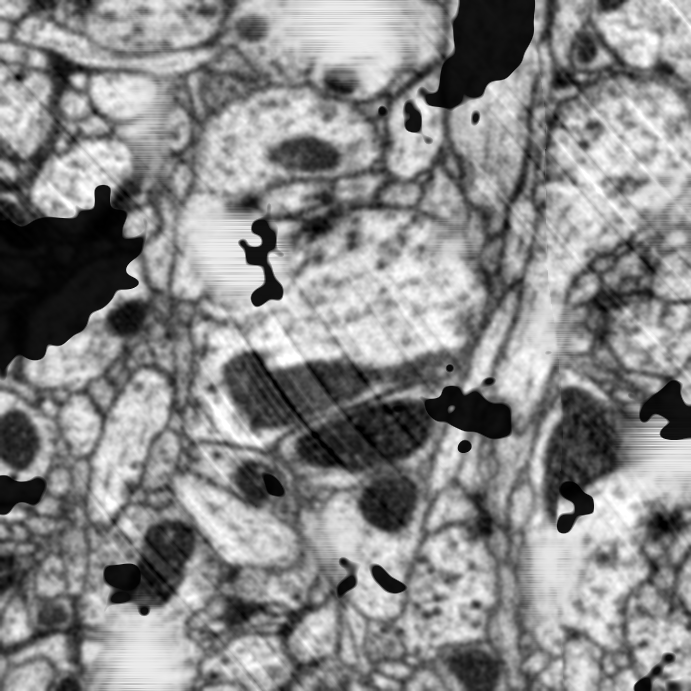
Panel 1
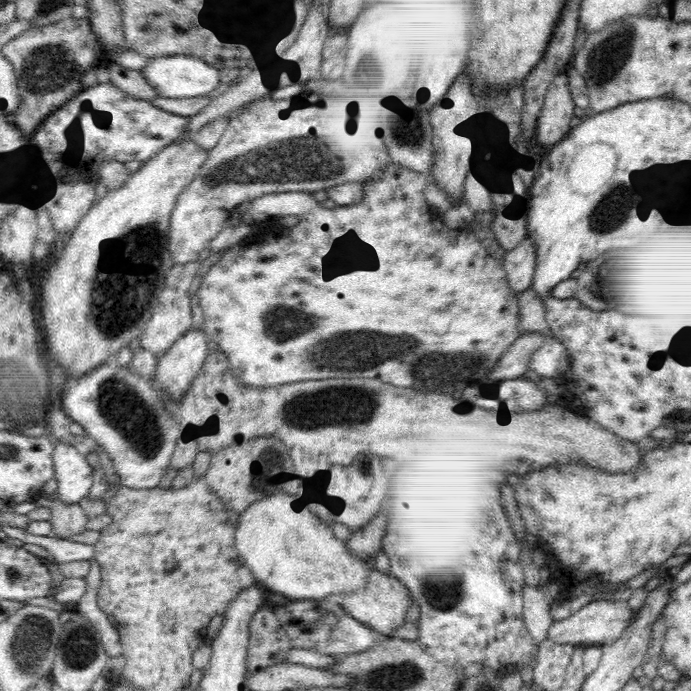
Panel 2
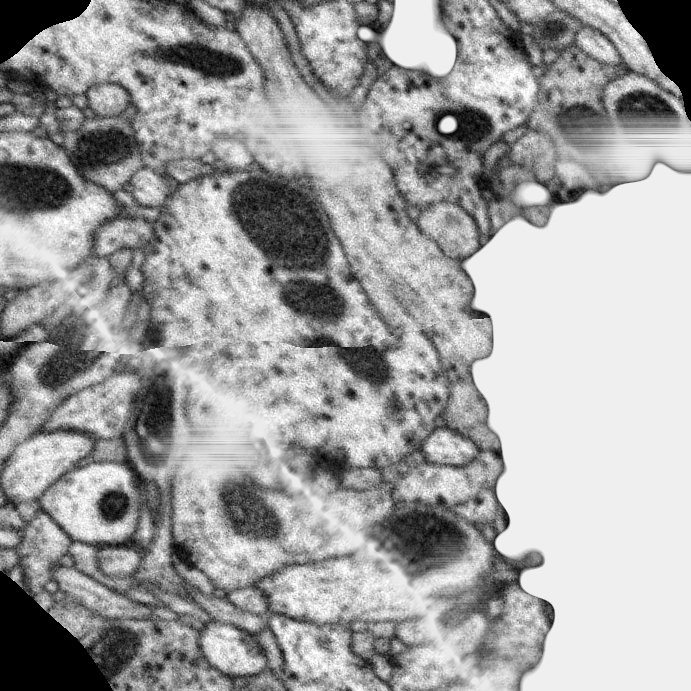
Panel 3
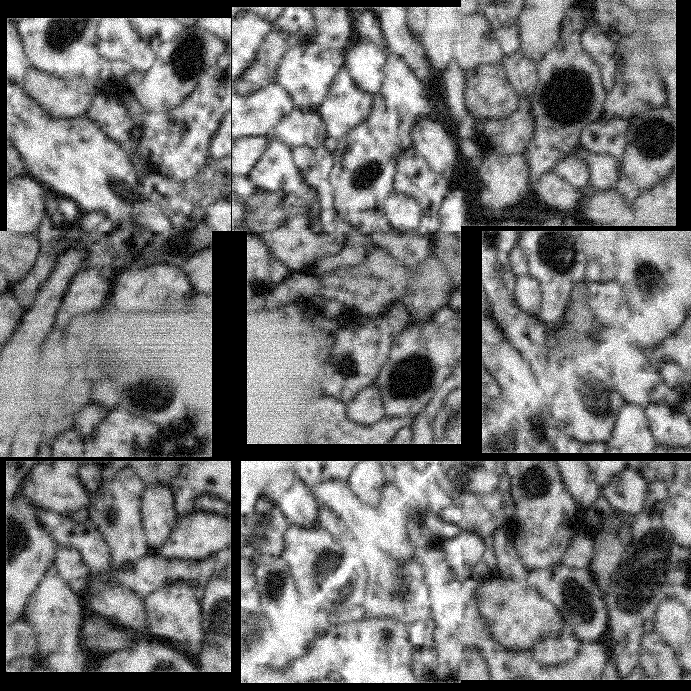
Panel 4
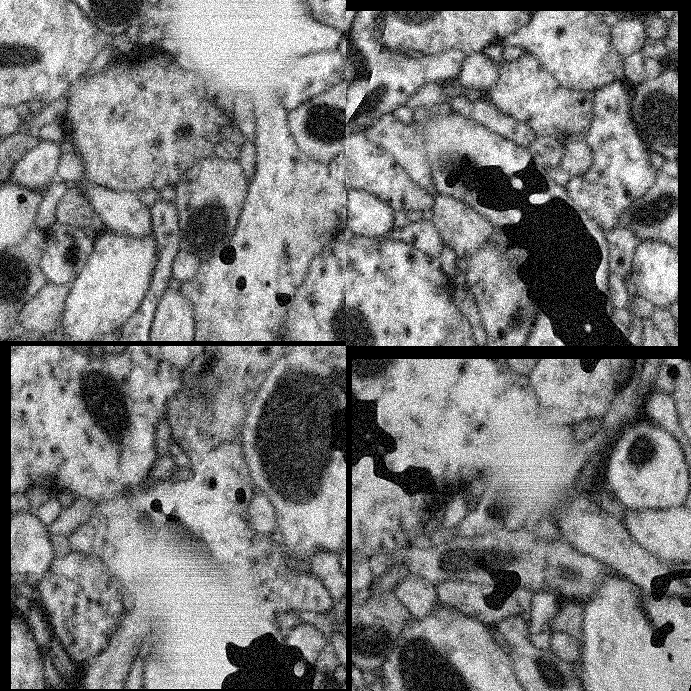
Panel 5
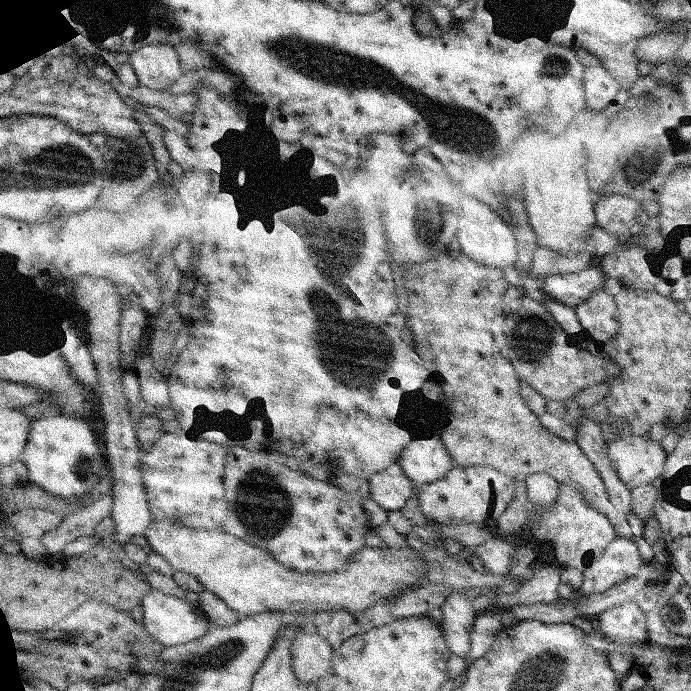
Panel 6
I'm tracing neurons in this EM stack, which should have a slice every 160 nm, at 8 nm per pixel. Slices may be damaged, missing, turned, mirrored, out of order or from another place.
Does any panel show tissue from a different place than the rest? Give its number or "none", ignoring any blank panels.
4

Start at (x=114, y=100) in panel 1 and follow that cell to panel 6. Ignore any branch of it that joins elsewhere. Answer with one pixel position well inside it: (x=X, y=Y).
(x=167, y=618)

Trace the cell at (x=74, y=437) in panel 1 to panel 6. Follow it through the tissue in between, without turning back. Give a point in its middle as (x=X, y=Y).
(x=621, y=561)

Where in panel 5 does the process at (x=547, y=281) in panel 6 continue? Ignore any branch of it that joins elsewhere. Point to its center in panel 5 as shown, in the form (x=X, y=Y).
(x=123, y=212)

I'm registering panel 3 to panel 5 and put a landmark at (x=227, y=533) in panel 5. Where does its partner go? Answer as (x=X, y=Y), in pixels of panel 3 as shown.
(x=251, y=107)

